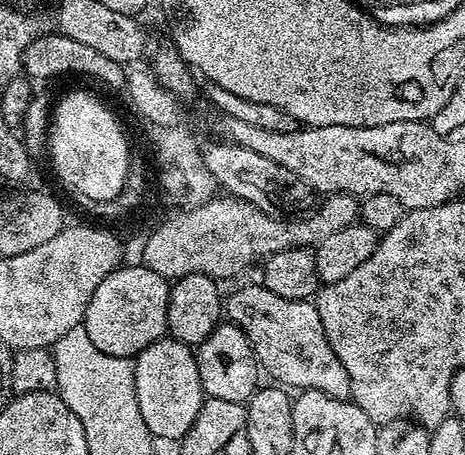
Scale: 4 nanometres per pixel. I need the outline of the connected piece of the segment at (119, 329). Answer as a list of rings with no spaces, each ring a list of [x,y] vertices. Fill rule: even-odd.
[[[122,265],[103,277],[87,305],[83,320],[91,341],[95,341],[103,353],[111,353],[111,357],[132,360],[166,334],[170,286],[170,280],[144,265]]]

